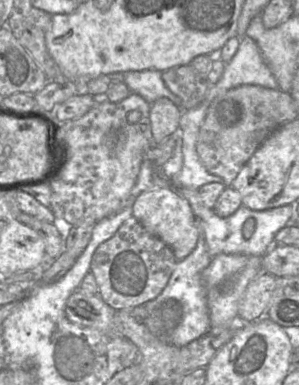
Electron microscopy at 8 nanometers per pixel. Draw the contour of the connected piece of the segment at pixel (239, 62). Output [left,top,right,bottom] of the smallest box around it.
[209,36,278,101]

